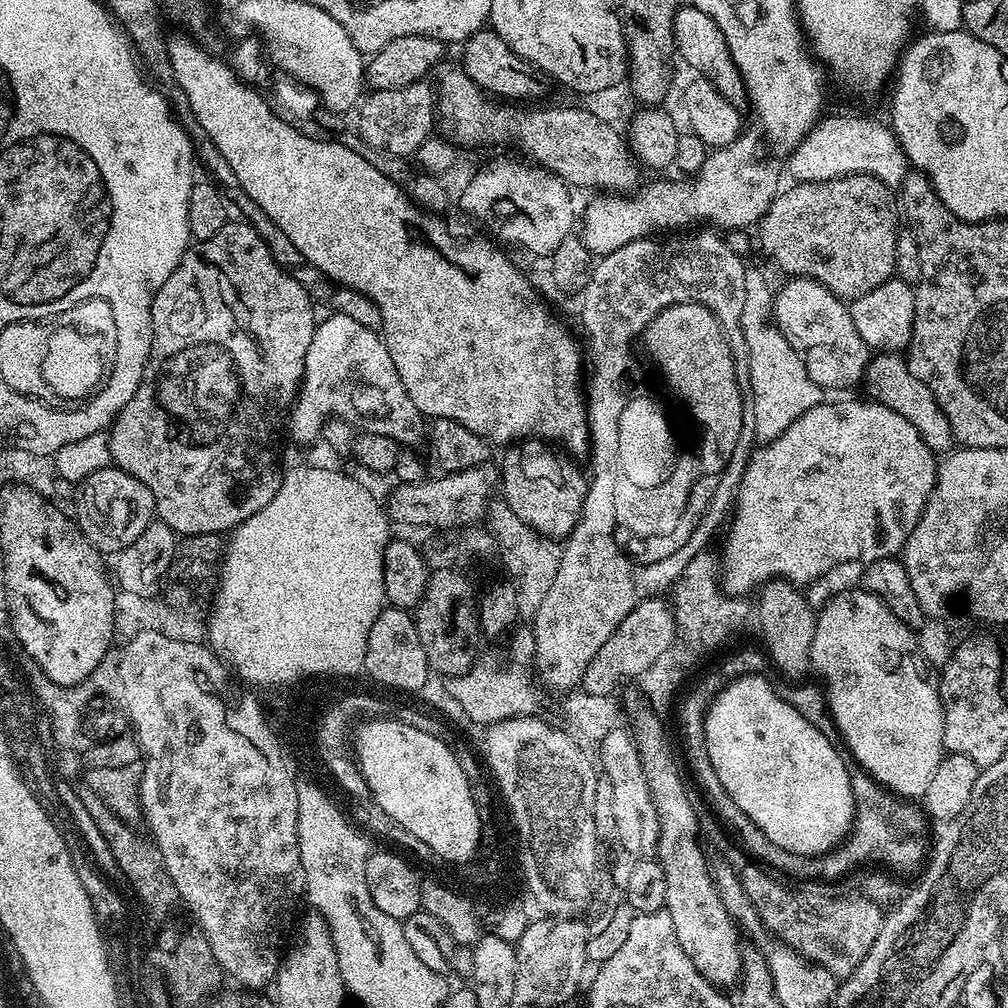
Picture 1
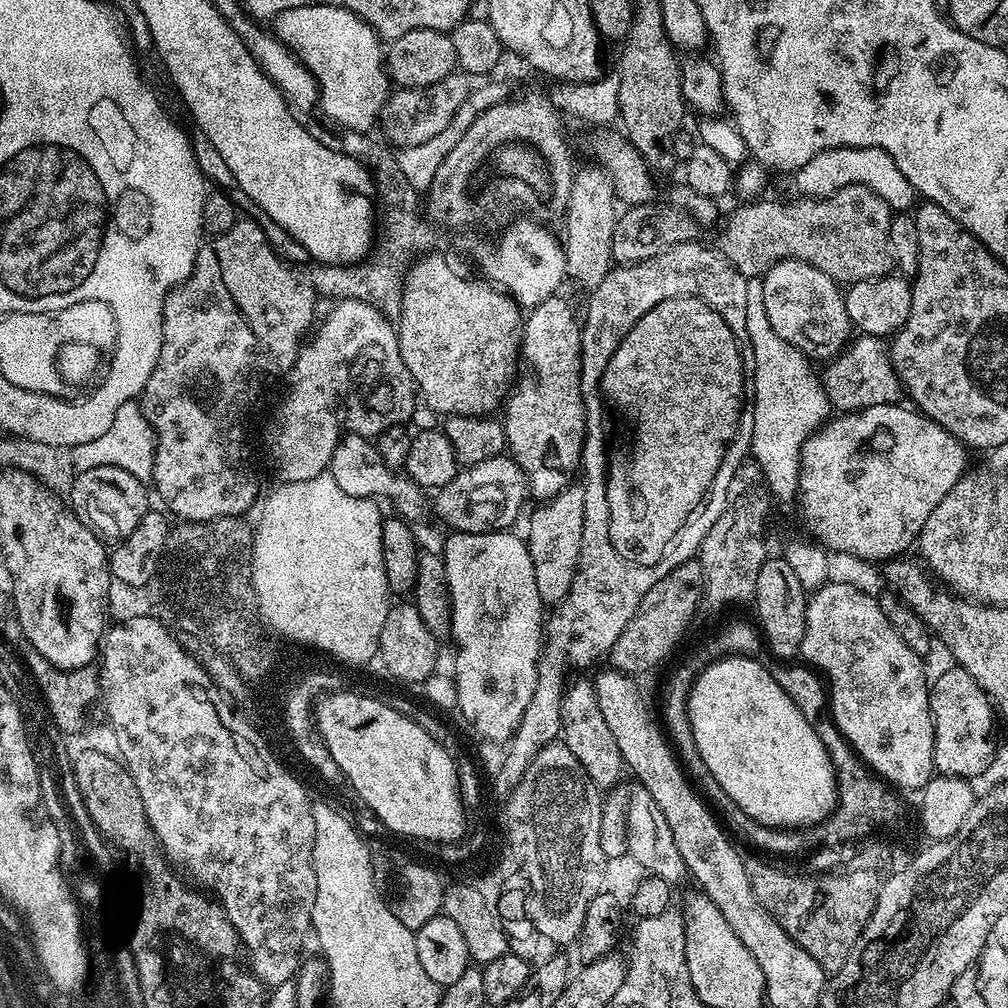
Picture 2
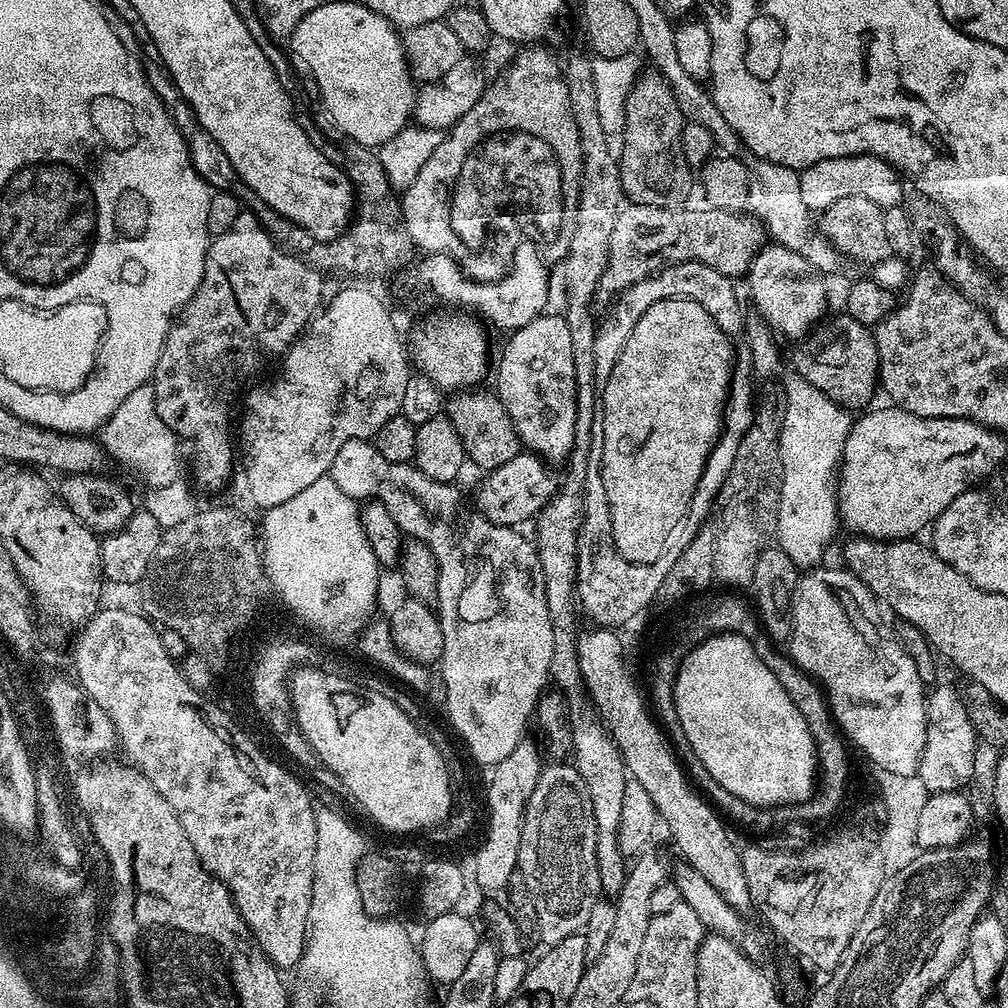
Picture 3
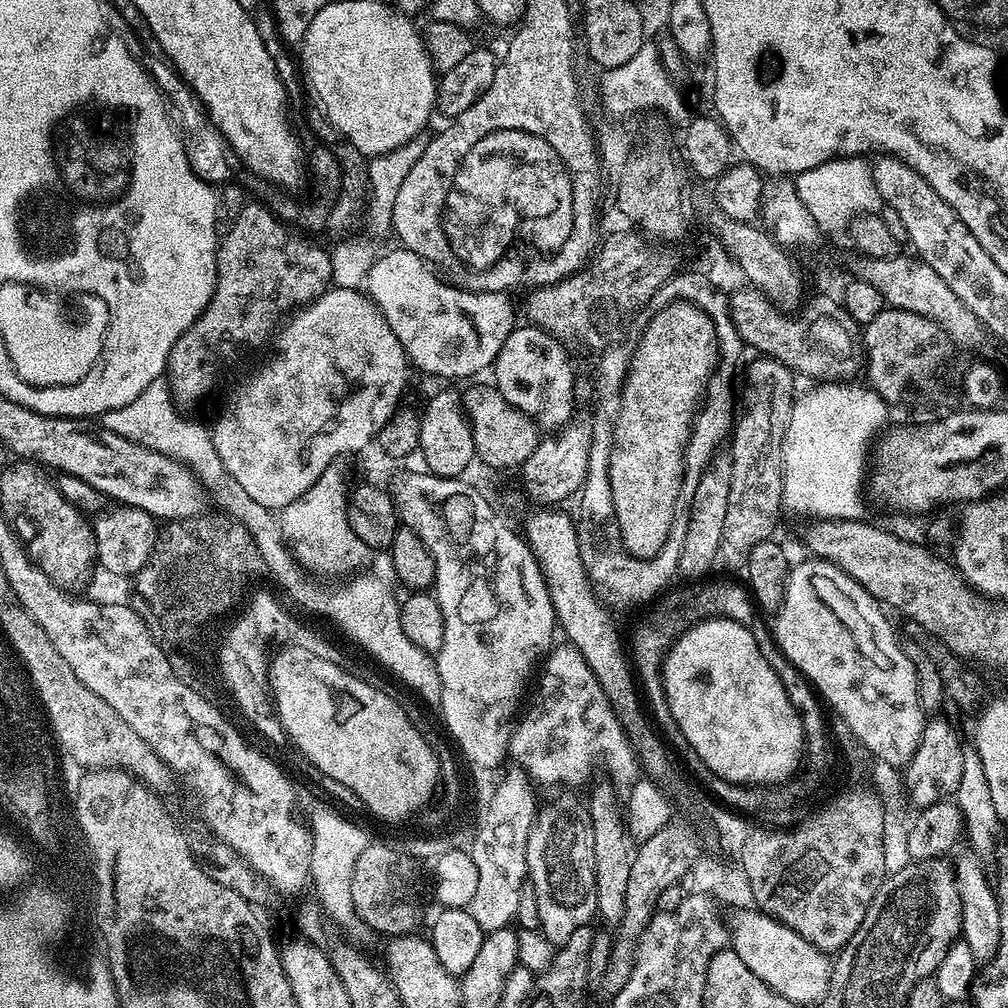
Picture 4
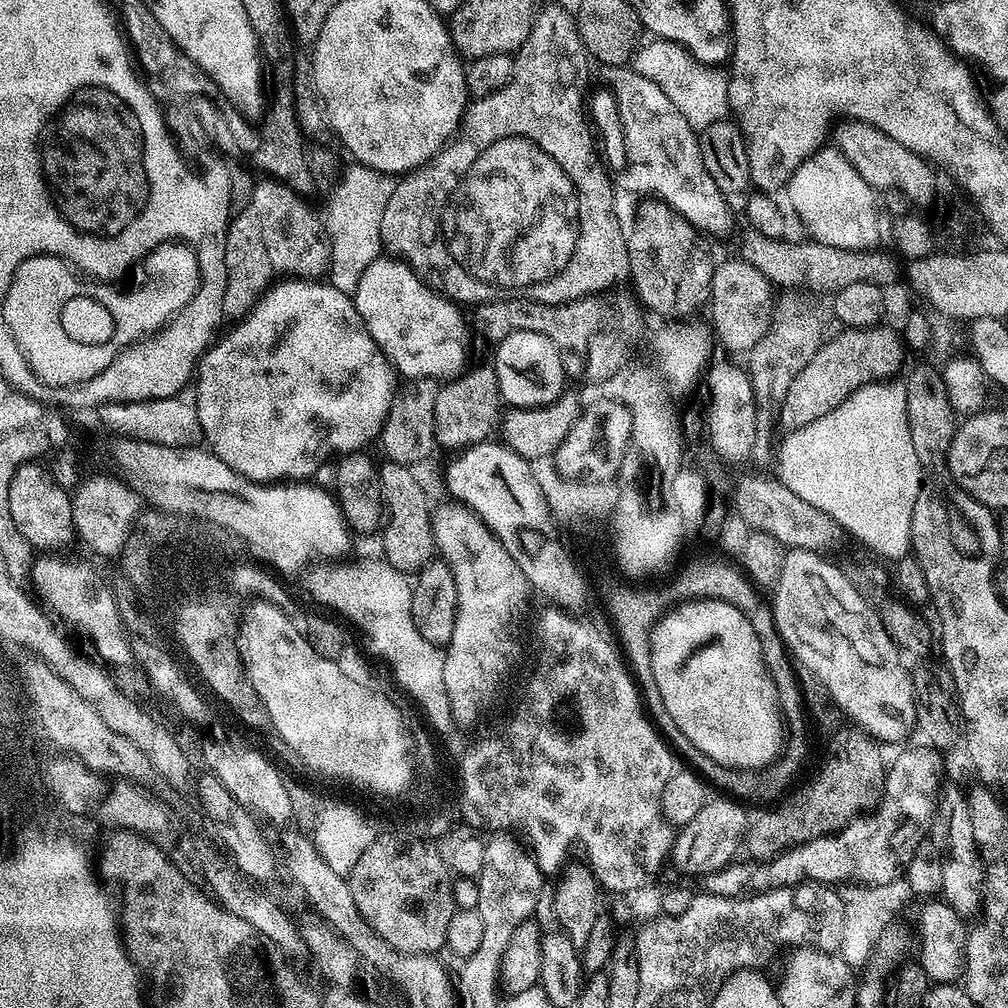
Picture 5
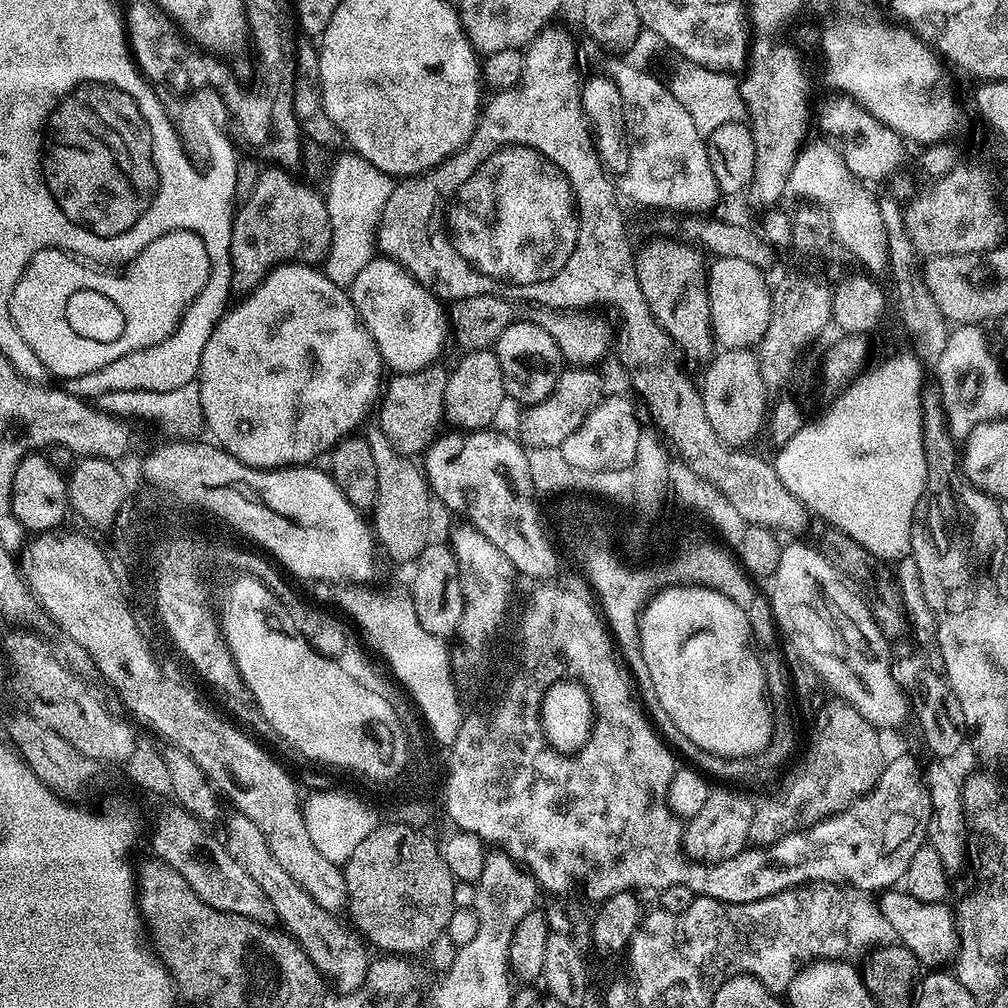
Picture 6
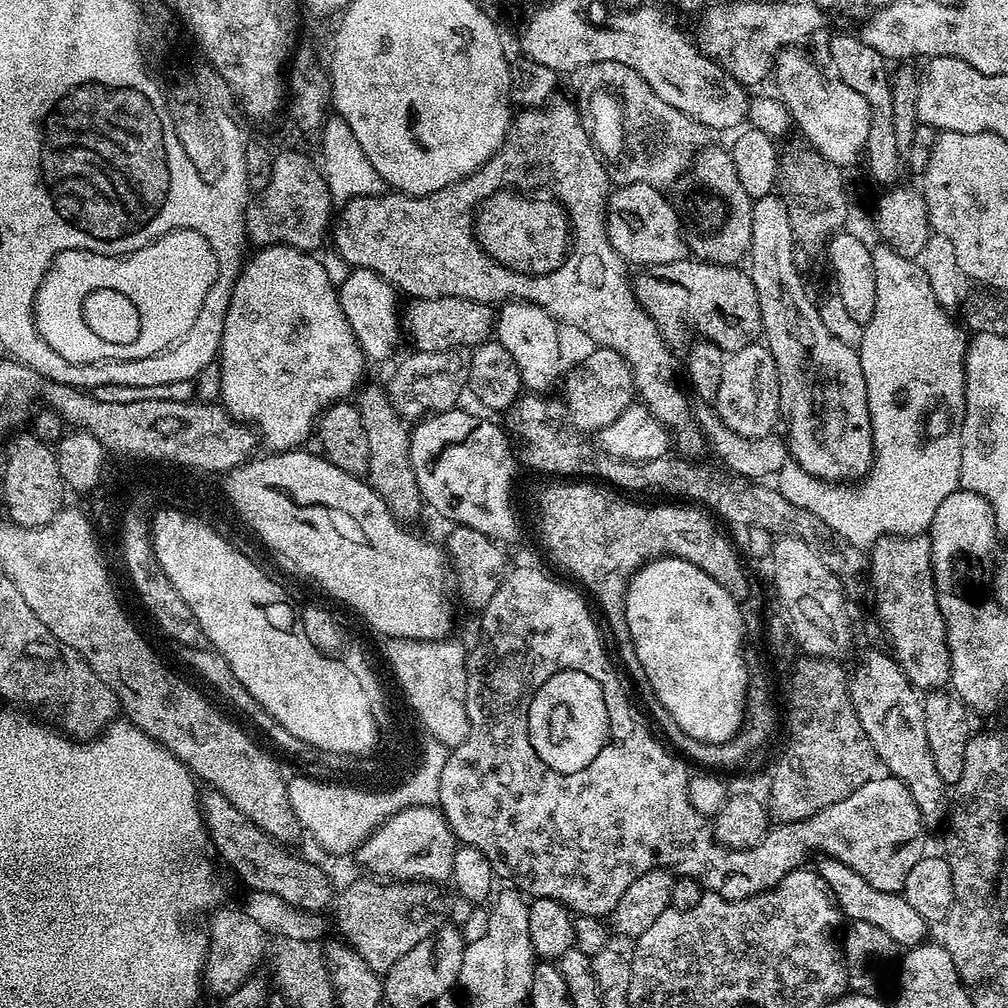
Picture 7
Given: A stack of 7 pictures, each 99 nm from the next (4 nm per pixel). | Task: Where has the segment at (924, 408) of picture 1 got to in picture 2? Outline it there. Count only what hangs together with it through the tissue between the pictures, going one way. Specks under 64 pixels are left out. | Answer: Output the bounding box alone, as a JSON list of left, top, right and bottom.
[823,334,905,414]

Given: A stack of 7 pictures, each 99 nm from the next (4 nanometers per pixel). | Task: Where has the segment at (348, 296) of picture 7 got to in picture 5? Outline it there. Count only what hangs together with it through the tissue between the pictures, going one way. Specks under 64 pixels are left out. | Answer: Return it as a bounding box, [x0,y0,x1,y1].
[354,258,470,380]

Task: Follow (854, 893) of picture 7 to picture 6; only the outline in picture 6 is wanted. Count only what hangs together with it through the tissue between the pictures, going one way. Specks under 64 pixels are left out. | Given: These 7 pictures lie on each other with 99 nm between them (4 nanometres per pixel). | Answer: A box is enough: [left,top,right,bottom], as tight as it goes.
[878,890,958,966]

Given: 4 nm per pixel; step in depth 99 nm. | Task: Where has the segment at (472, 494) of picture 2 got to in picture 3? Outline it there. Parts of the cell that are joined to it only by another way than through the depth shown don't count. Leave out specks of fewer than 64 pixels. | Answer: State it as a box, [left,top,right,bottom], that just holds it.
[475,450,558,526]

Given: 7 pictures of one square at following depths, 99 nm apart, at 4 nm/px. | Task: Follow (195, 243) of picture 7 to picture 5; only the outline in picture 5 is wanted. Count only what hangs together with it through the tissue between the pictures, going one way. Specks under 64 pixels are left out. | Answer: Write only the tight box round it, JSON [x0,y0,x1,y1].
[2,242,200,388]

